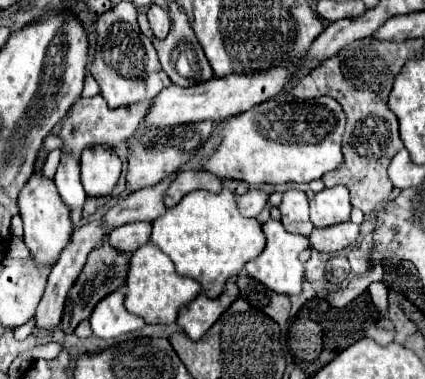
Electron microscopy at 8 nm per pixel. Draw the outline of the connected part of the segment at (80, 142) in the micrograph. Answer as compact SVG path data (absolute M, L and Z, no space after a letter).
M101 95L97 97L81 97L77 99L67 117L63 119L61 123L61 129L57 133L57 137L63 141L63 147L61 147L61 153L69 153L73 155L77 161L81 157L81 151L87 149L87 147L95 147L95 145L101 145L101 147L107 147L107 149L115 149L119 143L125 143L139 127L139 123L143 121L143 115L147 113L147 103L135 103L135 105L129 105L129 107L119 107L119 109L109 109L105 99Z

